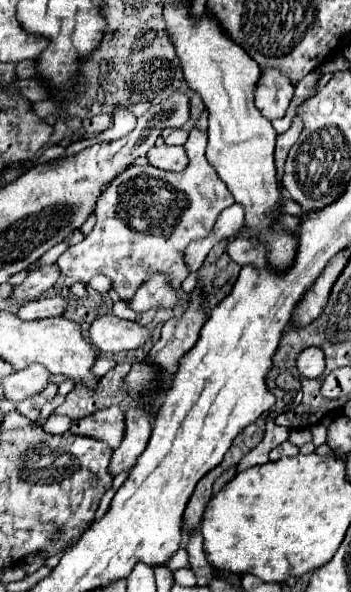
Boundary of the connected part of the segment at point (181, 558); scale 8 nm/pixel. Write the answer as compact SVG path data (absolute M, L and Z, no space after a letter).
M181 548L171 560L169 560L169 564L167 564L167 568L169 568L169 572L175 572L175 570L179 570L179 568L187 568L189 566L189 560L187 560L187 552Z

